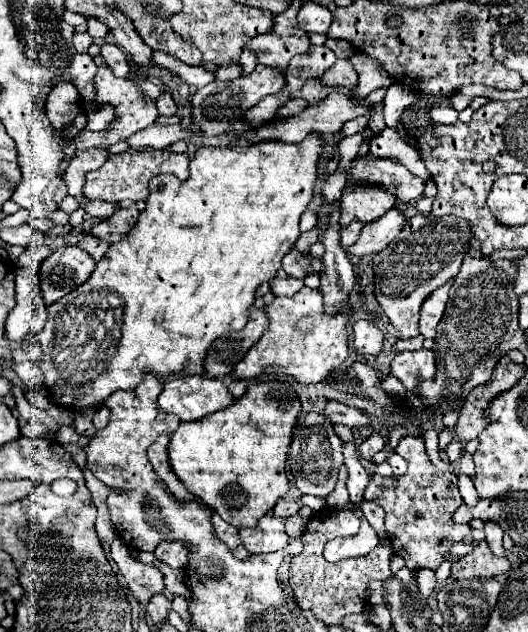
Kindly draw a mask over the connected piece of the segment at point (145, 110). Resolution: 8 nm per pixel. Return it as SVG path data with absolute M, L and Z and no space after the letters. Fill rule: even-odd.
M95 55L93 59L99 69L95 75L97 103L111 103L121 115L121 123L111 131L111 139L123 141L129 135L153 125L159 117L155 103L147 99L129 78L115 77L113 71L103 63L101 55Z

